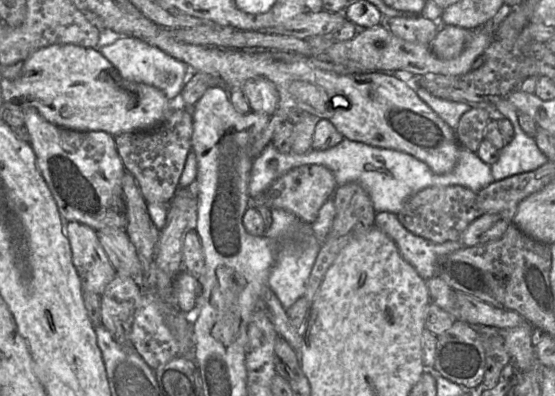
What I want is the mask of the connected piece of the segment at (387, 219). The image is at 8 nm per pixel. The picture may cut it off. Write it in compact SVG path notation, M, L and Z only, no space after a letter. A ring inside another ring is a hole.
M377 212L375 226L395 243L401 256L425 281L437 276L437 261L440 256L464 247L459 241L435 243L414 235L391 212Z

